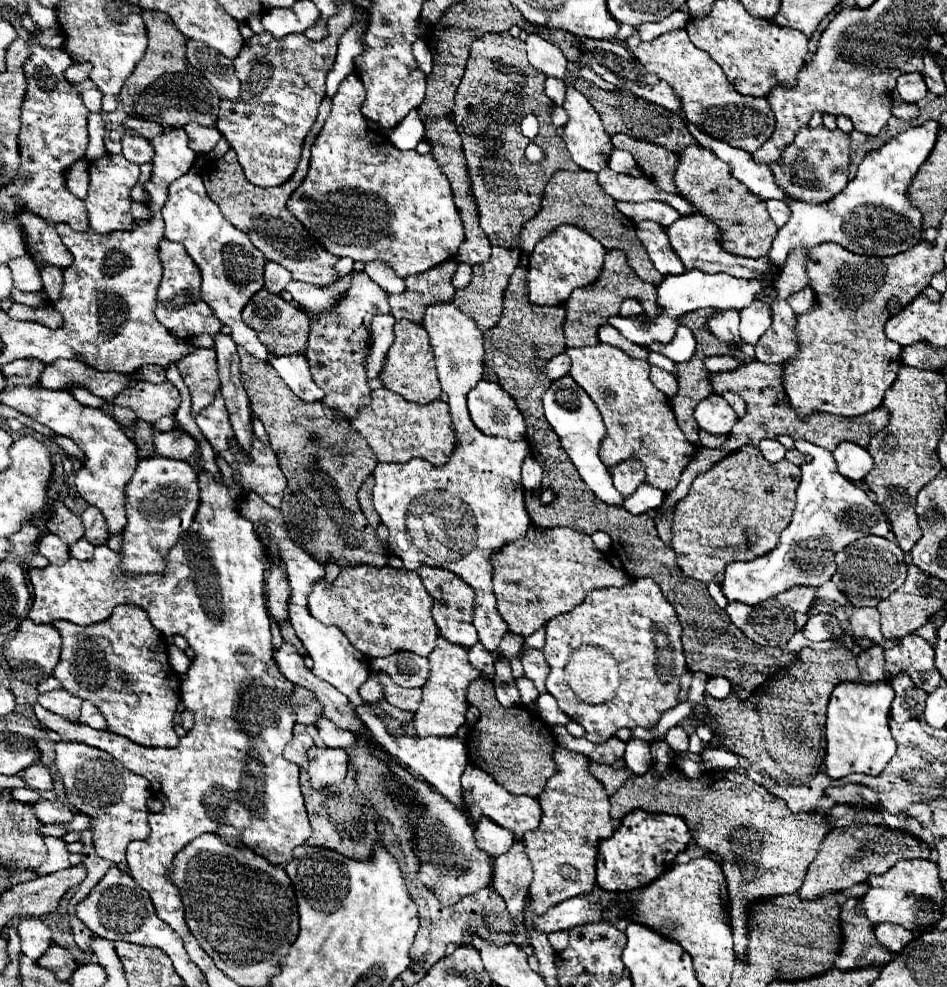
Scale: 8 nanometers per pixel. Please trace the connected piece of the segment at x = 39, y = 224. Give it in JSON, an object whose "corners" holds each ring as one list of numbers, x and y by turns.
{"corners":[[21,207,17,209,17,217,25,227,29,253,37,263,51,263,63,269,73,263,71,253,61,243,61,237,53,225,49,225,43,217,37,217,35,213,29,213,29,209]]}

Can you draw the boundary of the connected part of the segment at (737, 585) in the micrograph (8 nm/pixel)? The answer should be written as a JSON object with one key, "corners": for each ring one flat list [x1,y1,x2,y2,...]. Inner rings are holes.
{"corners":[[795,441,795,449,805,455,805,463,801,465,803,475,797,487,793,519,785,527,777,549,753,561,733,561,733,565,727,565,721,589,729,601,759,603,797,585,819,587,831,581,837,569,833,561,837,551,861,537,887,537,889,533,889,523,881,507,873,503,853,481,839,475,831,451,807,441]]}

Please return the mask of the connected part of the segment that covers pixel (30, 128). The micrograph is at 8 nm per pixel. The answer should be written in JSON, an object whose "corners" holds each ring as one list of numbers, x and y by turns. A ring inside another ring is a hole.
{"corners":[[31,33,29,41,29,61,25,61,23,71,27,77,27,93,23,99,23,115,21,115,21,133,19,133,19,151,21,151,21,167,17,169,17,175,11,185,25,185,25,195,49,195,49,223,69,223,75,231,87,231,89,219,85,201,77,199,69,193,65,187,63,171,75,163,77,159,83,159,87,149,87,117,89,109,85,109,81,101,81,93,65,79,65,69,73,63,69,53,65,49,49,49,39,43,39,33]]}

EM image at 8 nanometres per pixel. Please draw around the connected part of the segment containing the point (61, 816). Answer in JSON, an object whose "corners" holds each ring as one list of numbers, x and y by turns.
{"corners":[[39,801,33,803,37,817,45,825,65,825,73,819,73,813,69,807,65,807,61,801]]}

